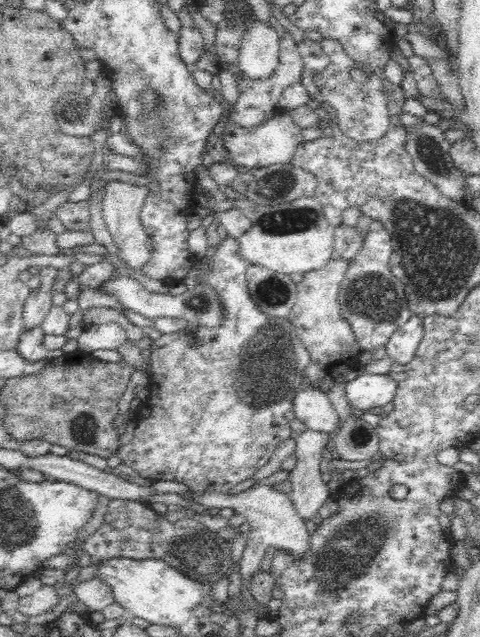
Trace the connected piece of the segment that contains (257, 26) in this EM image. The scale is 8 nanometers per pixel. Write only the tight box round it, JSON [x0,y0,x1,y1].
[238,22,279,80]

